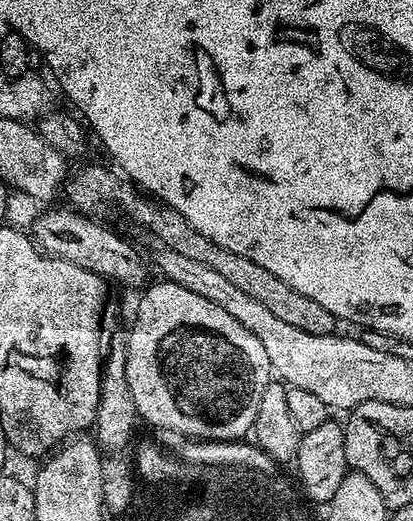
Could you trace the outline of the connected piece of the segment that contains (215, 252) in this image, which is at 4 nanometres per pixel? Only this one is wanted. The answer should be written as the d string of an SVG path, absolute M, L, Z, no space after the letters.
M86 167L69 176L64 184L64 196L71 208L80 215L98 217L101 211L110 211L113 207L119 207L134 223L139 223L150 235L155 235L161 246L168 249L176 249L184 257L191 261L204 261L204 265L216 269L216 273L223 275L236 289L242 290L247 297L260 301L280 321L293 325L296 329L304 329L304 333L316 333L317 335L332 335L336 331L336 320L324 305L312 301L312 297L304 297L304 293L296 293L292 285L280 281L264 265L256 265L256 261L248 261L248 257L240 257L240 253L232 253L232 249L224 249L224 245L216 245L216 241L208 241L204 233L192 229L176 209L172 209L167 203L151 201L131 179L123 177L117 170L106 167Z

